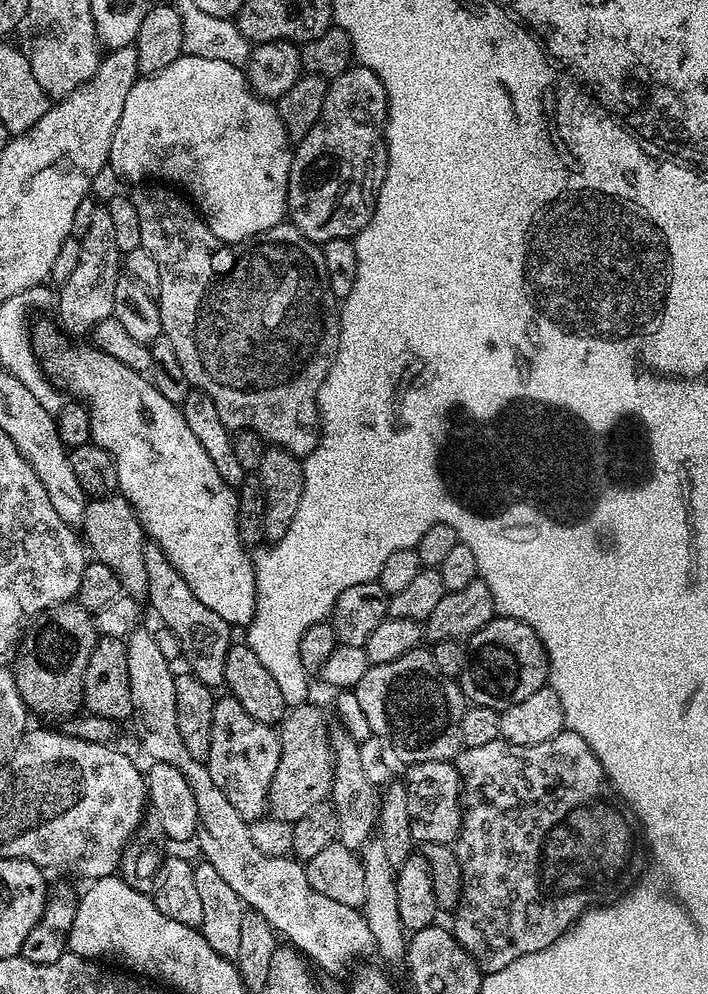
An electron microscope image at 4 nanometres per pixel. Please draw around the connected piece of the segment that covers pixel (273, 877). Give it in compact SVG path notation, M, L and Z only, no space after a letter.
M139 630L133 631L131 635L127 637L126 643L128 645L128 657L126 658L126 666L128 667L128 677L130 678L130 698L132 699L132 718L130 721L131 727L136 727L136 736L140 739L140 744L144 747L144 752L149 756L149 761L158 764L169 764L174 766L178 771L186 778L186 782L190 786L190 790L194 790L194 802L198 802L198 822L200 827L198 829L198 841L200 840L200 852L203 859L210 866L214 866L214 870L218 870L218 875L224 879L230 887L234 890L234 894L238 894L238 898L247 906L251 911L262 914L262 918L266 918L266 922L270 922L272 929L281 937L284 936L289 945L295 948L297 952L303 954L313 965L318 964L329 977L340 978L344 971L348 968L348 963L351 960L356 960L359 956L364 956L369 951L373 951L373 941L370 934L370 928L367 925L367 920L364 917L363 911L358 908L351 908L350 906L342 906L342 902L334 902L334 898L326 898L326 894L318 894L318 890L314 890L310 886L310 882L306 878L304 873L304 864L296 858L285 858L282 856L267 856L258 850L258 846L254 844L254 838L250 838L250 830L248 829L249 821L242 818L242 814L238 814L238 810L234 810L234 806L230 806L229 800L226 798L226 794L222 794L222 790L218 790L218 786L214 786L214 778L210 778L208 773L207 763L190 758L190 754L186 751L186 745L182 742L182 734L178 734L178 706L176 705L176 695L174 694L174 682L176 676L174 672L168 669L168 656L160 649L160 644L152 636L147 636L144 632Z

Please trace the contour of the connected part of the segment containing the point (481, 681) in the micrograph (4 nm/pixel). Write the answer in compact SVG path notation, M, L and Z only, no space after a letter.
M506 615L494 618L466 641L468 657L458 678L464 695L472 704L503 710L526 702L530 694L538 694L549 683L548 651L529 624Z

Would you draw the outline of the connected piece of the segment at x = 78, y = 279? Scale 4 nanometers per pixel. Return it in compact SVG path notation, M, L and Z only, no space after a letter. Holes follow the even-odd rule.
M97 206L94 210L90 230L85 236L79 237L80 261L78 270L70 274L59 285L56 308L60 311L59 327L65 337L91 337L92 331L102 321L110 318L114 310L114 286L118 286L122 275L122 253L118 250L118 241L114 239L114 225L107 207ZM60 296L60 301L59 300Z

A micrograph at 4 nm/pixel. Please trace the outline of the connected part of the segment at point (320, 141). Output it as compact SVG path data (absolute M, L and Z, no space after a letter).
M353 66L329 83L319 122L295 145L288 179L287 215L307 240L321 246L334 238L347 240L371 222L388 169L388 142L381 128L387 122L388 95L374 70Z

